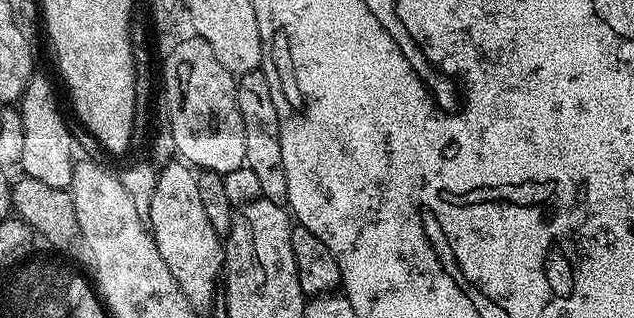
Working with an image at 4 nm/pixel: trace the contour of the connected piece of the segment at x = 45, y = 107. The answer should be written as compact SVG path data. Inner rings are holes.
M41 74L31 76L20 101L20 111L24 118L24 158L20 165L21 171L45 185L69 189L76 163L74 136L65 118L58 113L58 96L48 77Z

